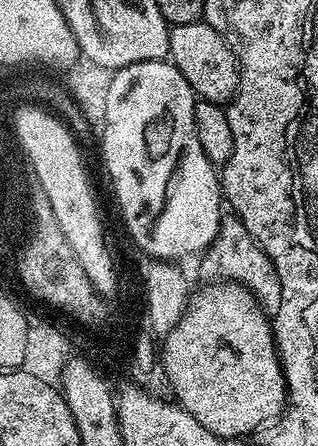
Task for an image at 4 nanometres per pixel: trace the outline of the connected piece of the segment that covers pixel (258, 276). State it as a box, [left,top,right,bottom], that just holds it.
[202,214,282,314]

